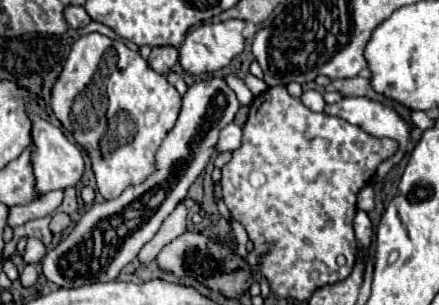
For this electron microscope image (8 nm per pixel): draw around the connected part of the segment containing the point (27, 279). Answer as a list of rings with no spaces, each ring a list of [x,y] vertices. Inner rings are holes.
[[[27,264],[20,274],[19,281],[24,288],[28,288],[37,282],[39,273],[34,264]]]

